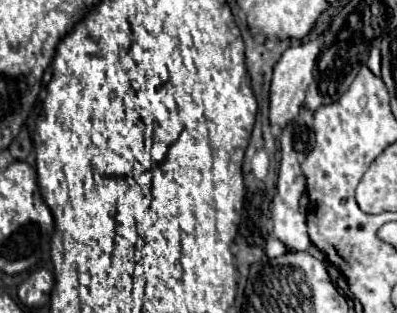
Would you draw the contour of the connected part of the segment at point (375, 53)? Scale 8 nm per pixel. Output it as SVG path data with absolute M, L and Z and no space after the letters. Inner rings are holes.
M375 46L370 48L367 66L369 66L369 68L375 72L375 75L381 75L381 54L380 51L375 48Z

